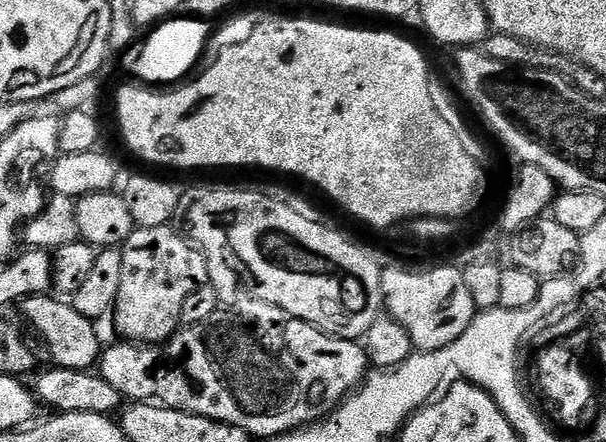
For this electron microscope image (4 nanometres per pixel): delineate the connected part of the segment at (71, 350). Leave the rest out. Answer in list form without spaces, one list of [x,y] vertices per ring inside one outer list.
[[[55,295],[28,297],[21,305],[23,317],[43,340],[43,345],[51,356],[52,366],[73,371],[94,370],[101,361],[101,344],[99,345],[99,333],[95,330],[96,322],[81,315],[81,311],[77,311],[74,304],[67,302],[66,305],[63,301],[66,300]]]

